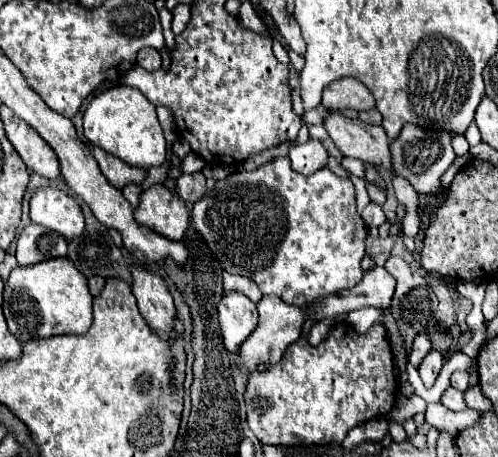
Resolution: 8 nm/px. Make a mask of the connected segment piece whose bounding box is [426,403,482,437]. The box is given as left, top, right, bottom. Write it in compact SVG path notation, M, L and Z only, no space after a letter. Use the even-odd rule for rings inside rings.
M432 403L432 405L428 405L428 409L426 409L426 421L428 421L432 427L442 429L442 431L450 433L452 437L456 437L460 431L464 431L464 429L468 429L468 427L474 427L474 425L480 425L482 413L472 411L472 409L454 413L454 411L446 409L444 405Z

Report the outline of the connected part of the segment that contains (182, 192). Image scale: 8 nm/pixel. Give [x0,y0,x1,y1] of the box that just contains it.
[176,173,206,203]

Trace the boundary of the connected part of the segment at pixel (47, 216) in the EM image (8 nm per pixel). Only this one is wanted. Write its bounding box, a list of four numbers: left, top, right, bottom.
[30,189,84,241]

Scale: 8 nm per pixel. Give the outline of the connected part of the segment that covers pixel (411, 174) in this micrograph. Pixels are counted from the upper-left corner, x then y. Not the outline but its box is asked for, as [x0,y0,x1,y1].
[390,125,456,197]

